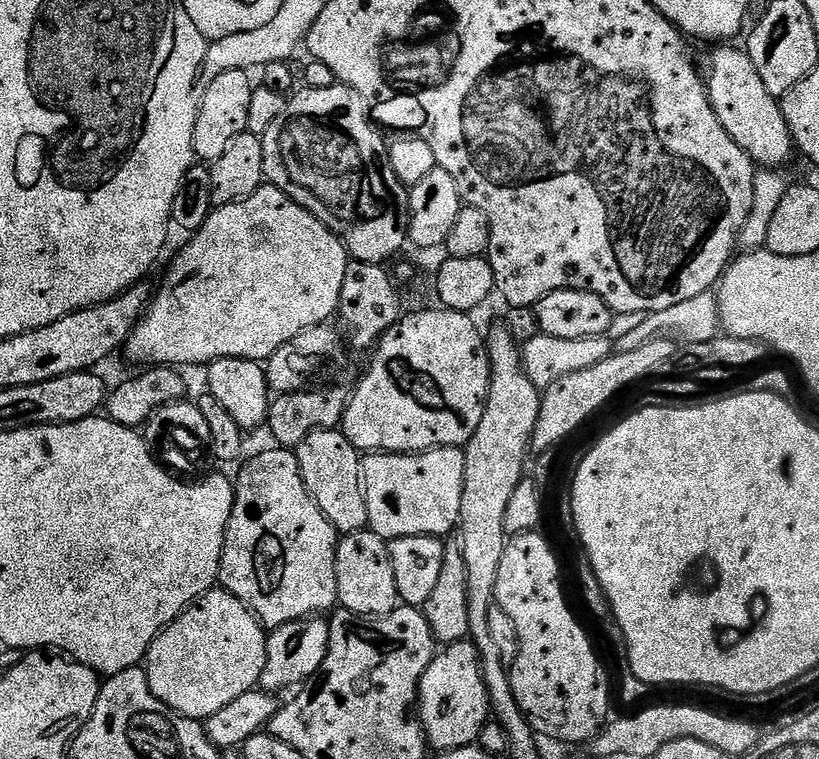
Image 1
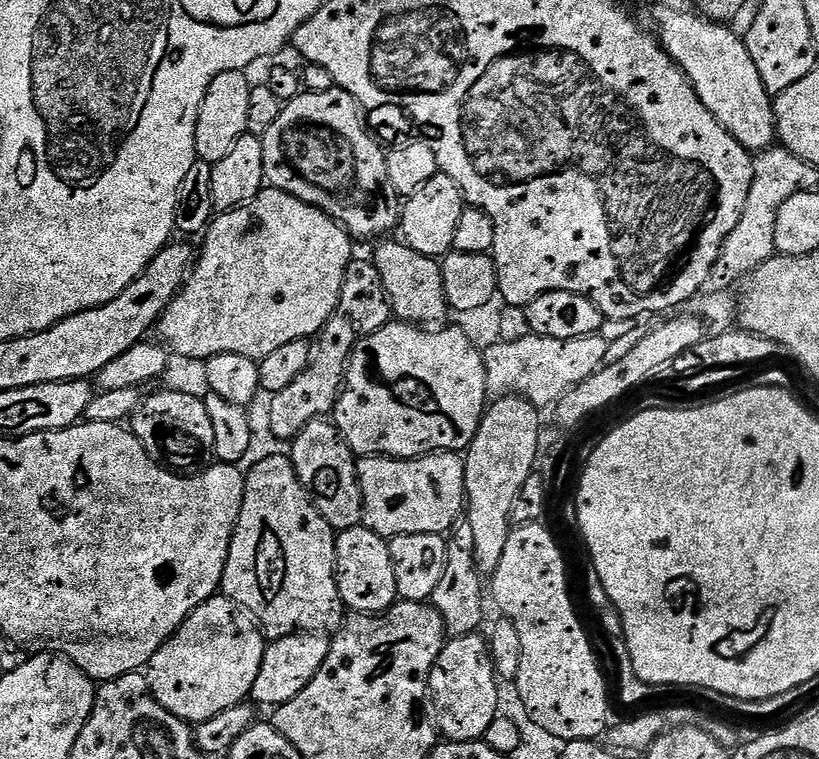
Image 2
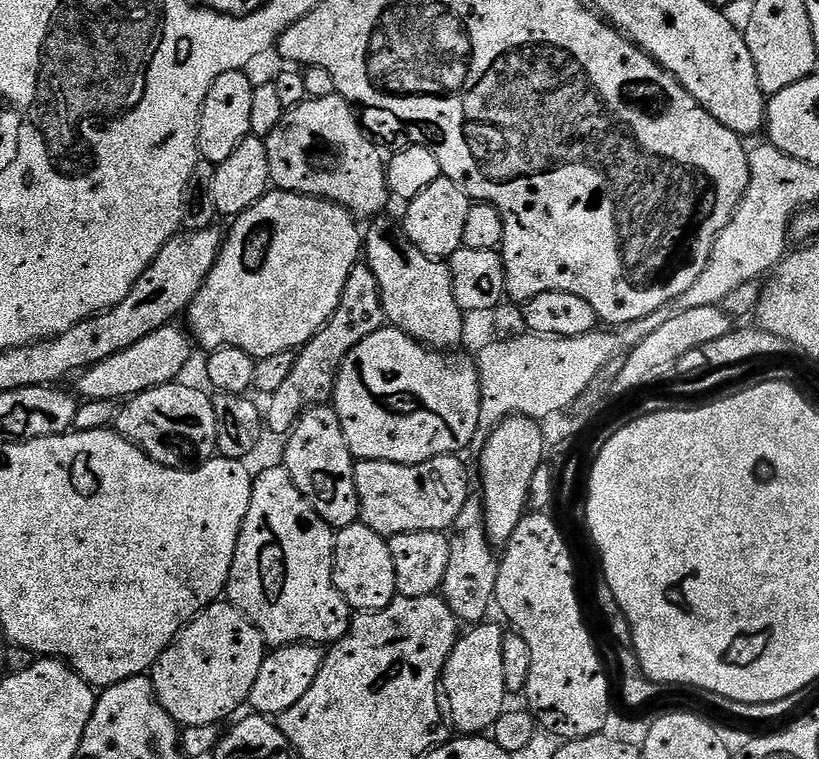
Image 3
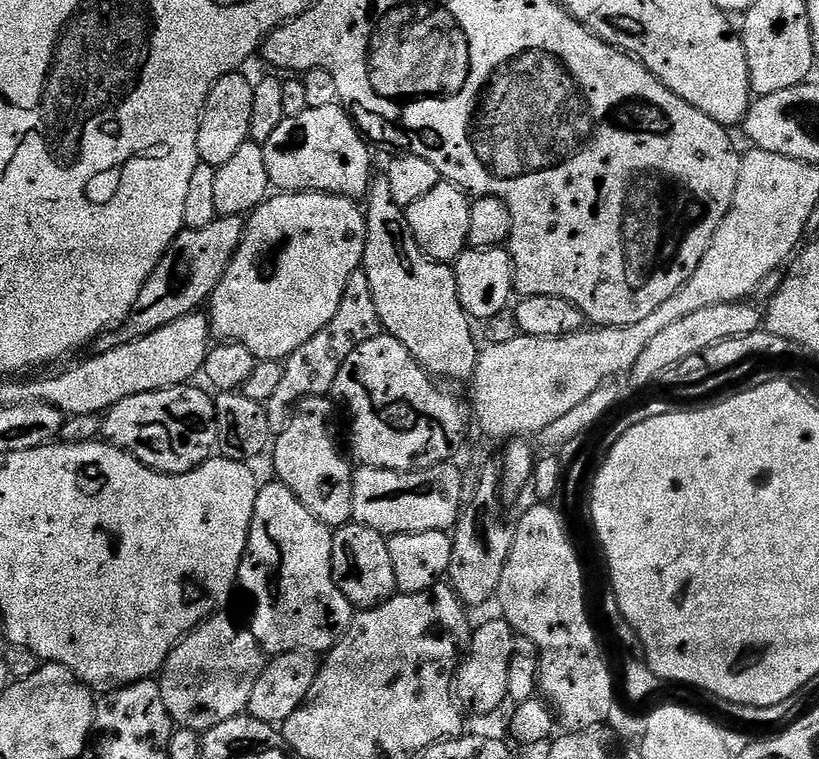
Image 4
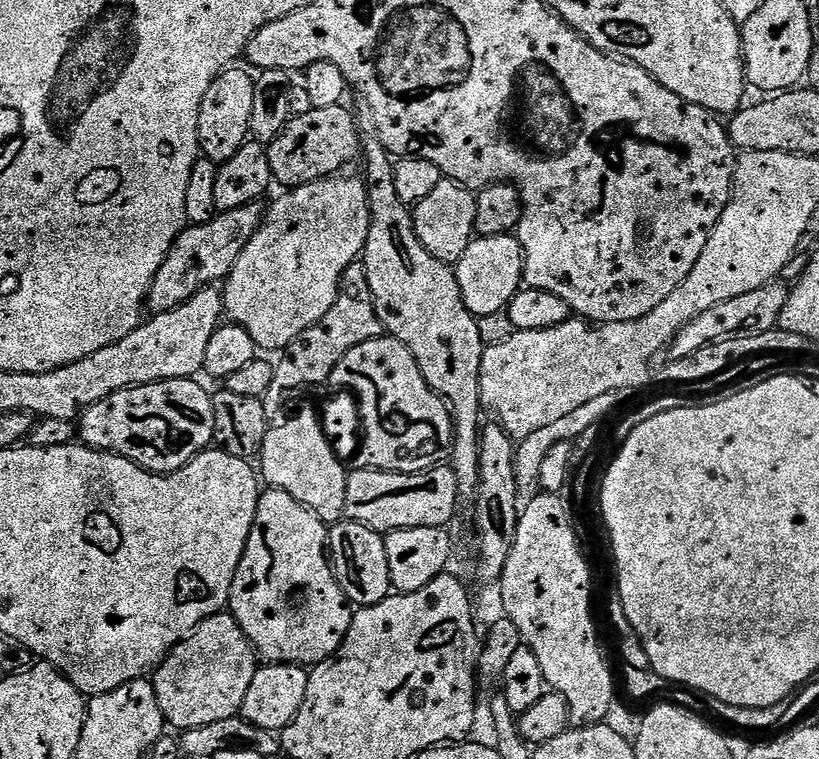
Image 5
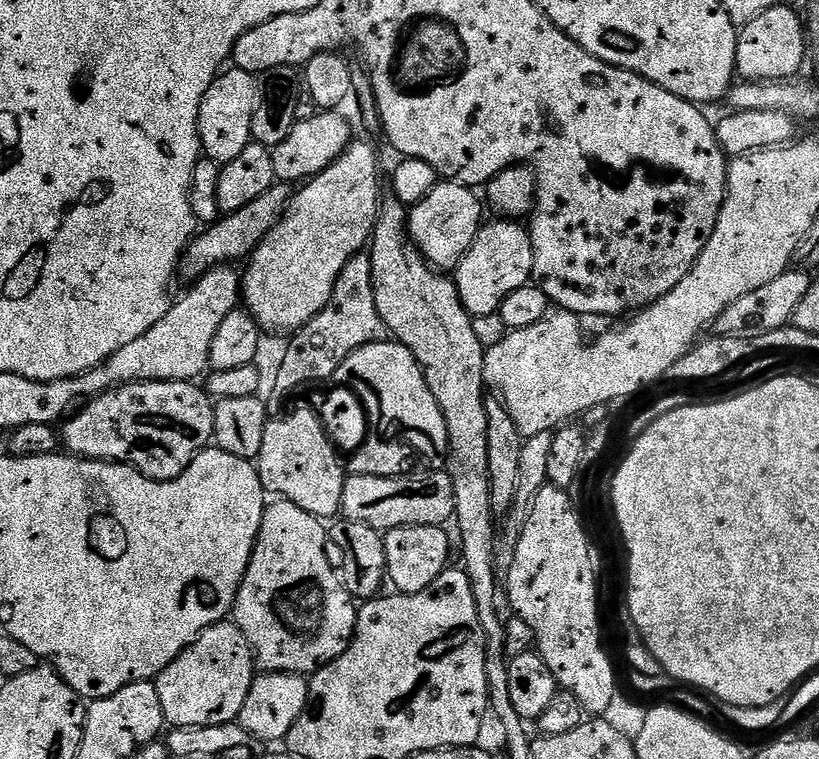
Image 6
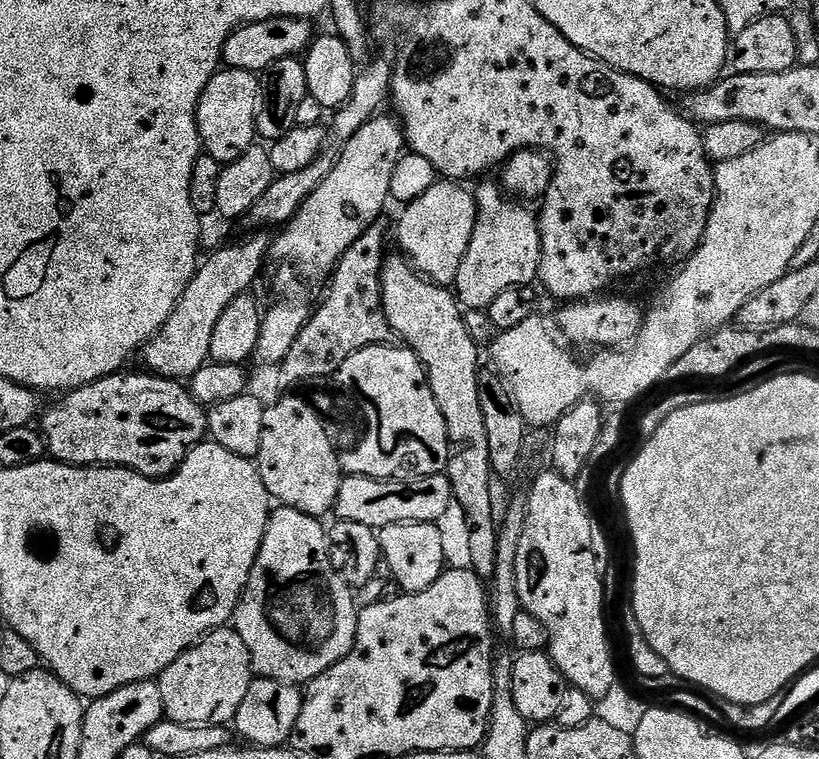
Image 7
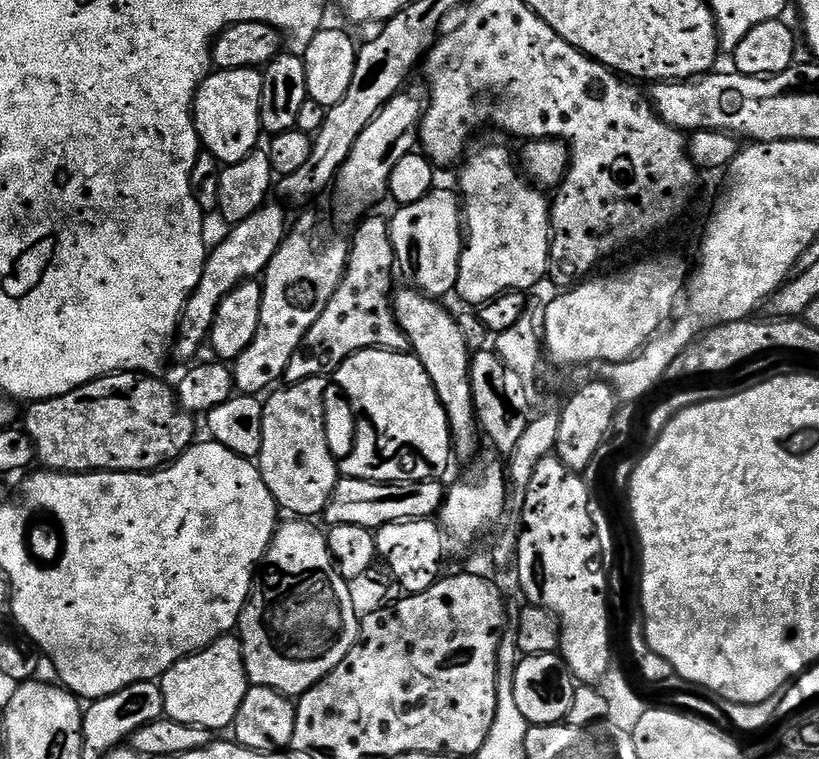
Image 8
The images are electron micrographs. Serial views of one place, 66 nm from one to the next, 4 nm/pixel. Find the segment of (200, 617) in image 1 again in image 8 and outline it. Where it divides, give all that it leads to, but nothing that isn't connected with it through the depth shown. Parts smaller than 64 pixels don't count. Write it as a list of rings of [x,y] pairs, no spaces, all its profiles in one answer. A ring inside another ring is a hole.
[[[235,635],[220,636],[212,644],[207,644],[200,652],[184,656],[170,670],[166,670],[158,681],[162,690],[164,716],[174,722],[182,722],[186,726],[206,728],[209,732],[219,733],[219,728],[231,729],[236,722],[238,706],[242,706],[242,698],[246,698],[250,687],[246,666],[244,665],[244,648]]]

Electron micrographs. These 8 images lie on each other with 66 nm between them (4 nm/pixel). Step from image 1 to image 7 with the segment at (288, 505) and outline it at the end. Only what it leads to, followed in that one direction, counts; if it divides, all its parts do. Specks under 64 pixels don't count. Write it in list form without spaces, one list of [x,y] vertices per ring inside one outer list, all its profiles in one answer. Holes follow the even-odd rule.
[[[280,506],[277,509],[268,517],[258,558],[236,607],[234,627],[242,642],[246,642],[246,650],[250,650],[252,670],[257,677],[304,686],[318,678],[318,674],[330,670],[330,666],[338,663],[354,646],[358,603],[343,575],[332,569],[332,560],[328,557],[330,540],[326,528],[320,525],[323,523],[293,508]]]

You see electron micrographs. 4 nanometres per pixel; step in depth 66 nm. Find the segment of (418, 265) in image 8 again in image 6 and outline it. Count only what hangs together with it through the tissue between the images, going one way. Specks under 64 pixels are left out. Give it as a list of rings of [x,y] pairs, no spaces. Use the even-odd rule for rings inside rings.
[[[438,182],[432,187],[430,194],[422,198],[422,202],[411,205],[407,222],[408,233],[412,235],[418,251],[433,268],[455,270],[470,250],[474,238],[481,230],[484,212],[486,213],[481,197],[479,200],[476,195],[466,184]]]

